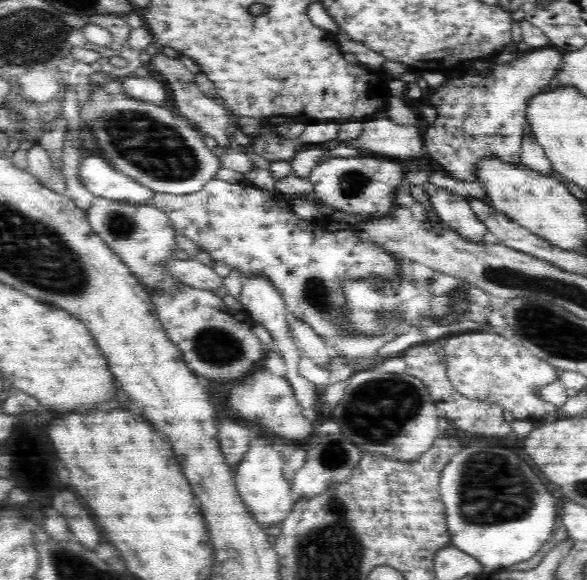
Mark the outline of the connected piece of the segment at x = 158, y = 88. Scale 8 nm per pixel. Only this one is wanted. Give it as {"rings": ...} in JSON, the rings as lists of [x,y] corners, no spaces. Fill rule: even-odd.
{"rings":[[[151,73],[145,78],[132,74],[123,75],[120,79],[120,87],[127,90],[132,98],[144,99],[145,102],[153,102],[161,105],[169,103],[168,87],[156,74]]]}

